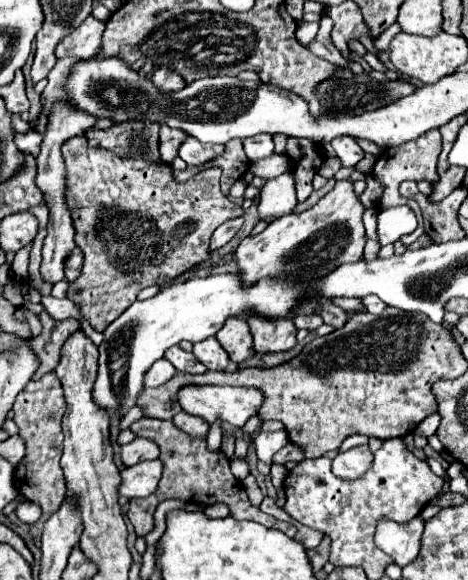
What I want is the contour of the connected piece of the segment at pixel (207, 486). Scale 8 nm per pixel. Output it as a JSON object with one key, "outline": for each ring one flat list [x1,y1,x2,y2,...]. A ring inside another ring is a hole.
{"outline":[[141,418,135,424,131,424,131,430,135,432,137,438,155,440,155,444,159,444,159,450,161,450,159,460,163,462,163,478,159,482,157,494,151,494,149,498,133,498,129,502,127,516,129,516,131,524,135,526,135,530,153,530,153,526,155,526,153,514,155,514,157,504,167,498,177,498,183,502,197,502,197,504,223,502,229,506,229,516,233,516,237,520,253,520,267,528,277,528,277,530,285,532,289,538,295,536,297,530,293,524,275,520,275,518,263,514,259,508,255,508,249,502,243,484,229,470,229,458,221,450,219,452,209,450,205,438,191,438,187,432,179,430,173,422,155,420,155,418]]}

